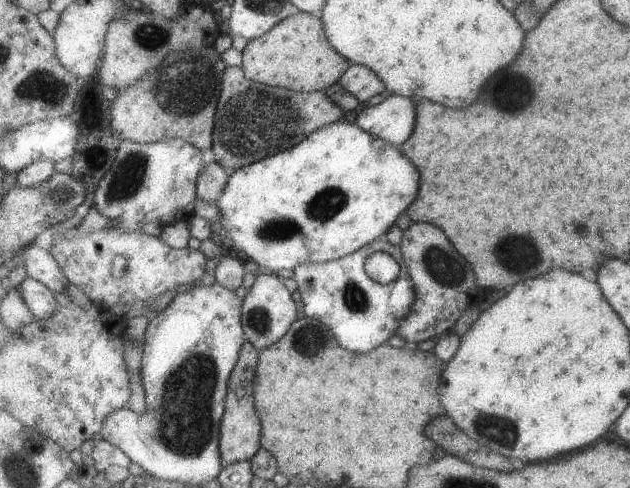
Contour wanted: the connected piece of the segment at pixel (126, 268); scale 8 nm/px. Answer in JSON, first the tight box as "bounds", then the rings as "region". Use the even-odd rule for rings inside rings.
{"bounds":[51,226,208,311],"region":[[[75,226],[52,237],[51,252],[64,269],[64,275],[102,308],[123,311],[136,301],[158,297],[182,285],[198,281],[206,273],[208,258],[201,249],[170,247],[161,236],[140,231],[104,228],[80,233]]]}

